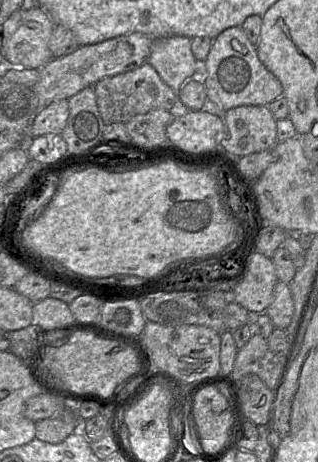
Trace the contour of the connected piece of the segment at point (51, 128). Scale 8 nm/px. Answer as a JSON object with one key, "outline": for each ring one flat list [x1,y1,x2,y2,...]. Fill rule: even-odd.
{"outline":[[67,99,54,101,41,110,29,126,29,134,37,137,45,134,61,134,69,116]]}

